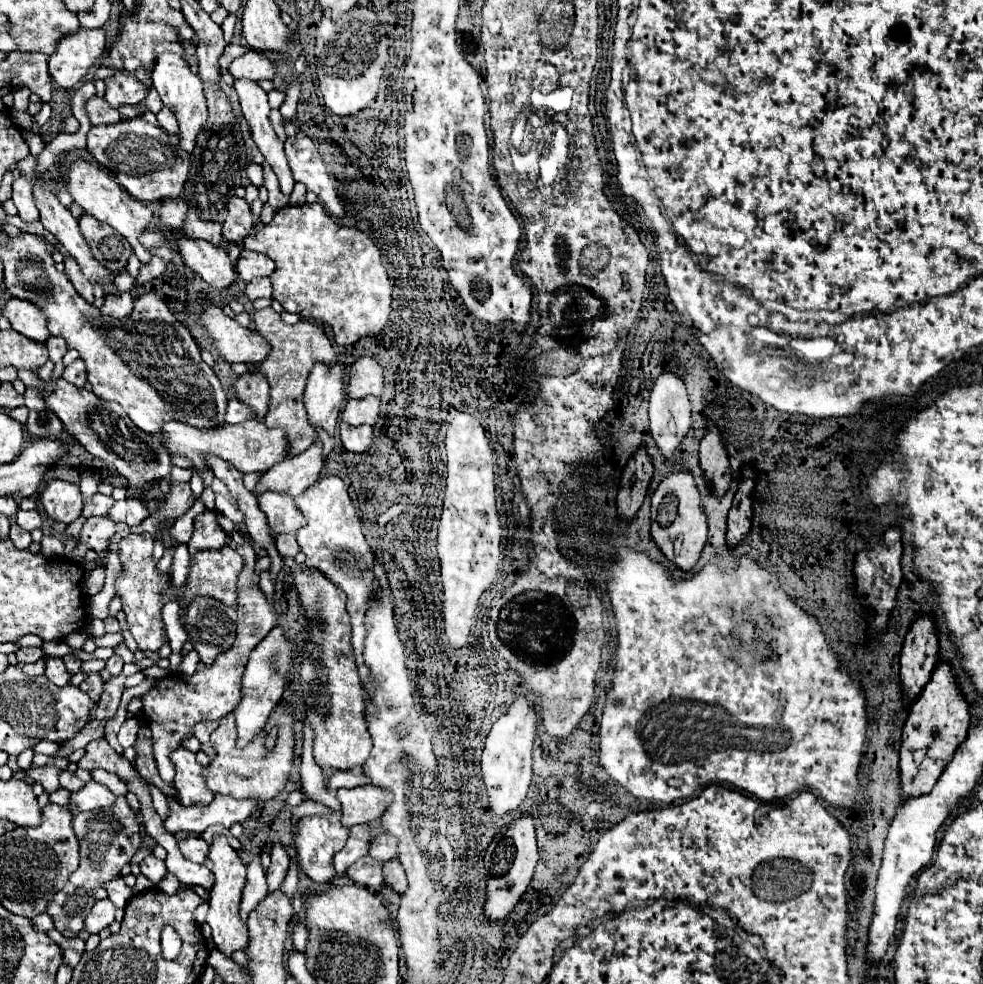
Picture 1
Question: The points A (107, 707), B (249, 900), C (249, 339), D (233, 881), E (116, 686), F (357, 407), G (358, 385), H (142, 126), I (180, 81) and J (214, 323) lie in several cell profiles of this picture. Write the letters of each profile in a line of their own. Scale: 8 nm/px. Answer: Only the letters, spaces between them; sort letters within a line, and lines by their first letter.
A E
B
C J
D
F
G
H
I

